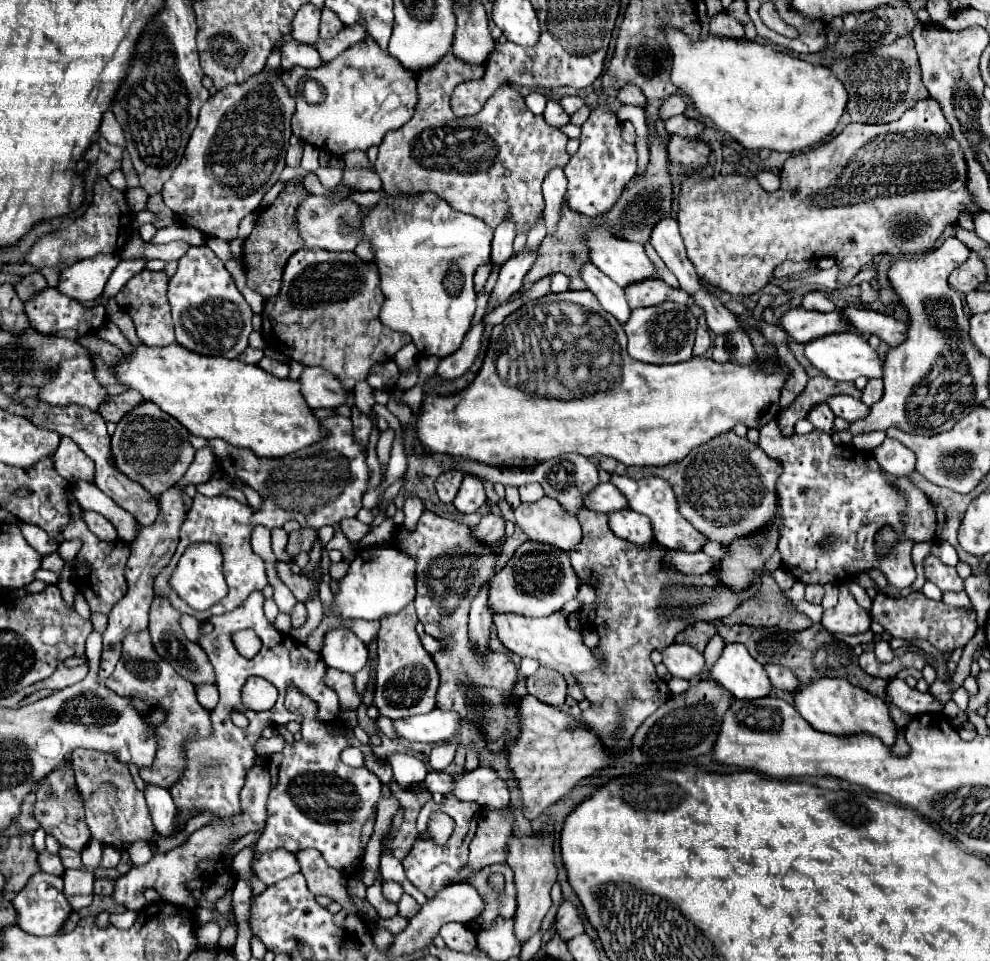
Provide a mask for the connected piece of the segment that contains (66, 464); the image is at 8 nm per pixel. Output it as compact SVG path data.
M66 437L62 439L62 445L52 455L52 461L54 461L54 467L58 469L58 473L64 479L68 479L70 483L76 483L80 479L92 481L92 477L94 477L92 459L74 441L68 441Z

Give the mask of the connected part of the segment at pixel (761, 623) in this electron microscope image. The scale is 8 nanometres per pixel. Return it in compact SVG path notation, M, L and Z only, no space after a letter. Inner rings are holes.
M764 573L762 581L760 581L760 593L754 599L754 605L746 607L746 603L744 603L744 609L736 611L730 619L724 621L724 625L734 625L734 623L746 623L746 625L756 625L756 627L778 627L784 631L802 631L812 625L812 621L804 613L796 611L796 607L786 597L782 597L782 589L776 585L776 581L770 573Z

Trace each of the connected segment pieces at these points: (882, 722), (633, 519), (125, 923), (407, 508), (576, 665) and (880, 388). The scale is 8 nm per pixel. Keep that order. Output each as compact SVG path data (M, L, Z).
M824 679L814 681L808 687L802 687L794 693L796 711L818 731L838 735L838 737L850 737L858 733L868 733L872 737L878 737L884 745L892 747L898 737L898 727L890 717L888 705L880 699L870 695L868 691L848 685L848 681L840 679Z
M624 509L624 513L612 513L612 517L608 519L612 533L620 539L626 539L634 545L650 545L654 541L654 533L648 517L632 509Z
M126 910L122 914L110 915L110 923L121 929L129 929L136 921L137 913L131 910Z
M408 497L406 499L406 503L404 503L404 515L406 515L404 525L406 525L406 529L414 531L416 523L418 523L418 519L422 515L422 511L424 511L424 507L422 507L420 499L416 499L416 497Z
M494 613L494 627L498 639L508 651L516 653L518 657L532 657L542 667L554 669L562 675L596 669L596 665L600 665L600 661L592 657L592 651L582 643L582 633L568 629L568 621L562 617L562 613L552 613L540 619L514 615L514 613Z
M872 379L872 381L868 381L866 389L862 391L862 403L866 403L870 407L876 401L880 401L882 395L884 395L884 383L882 383L882 379Z

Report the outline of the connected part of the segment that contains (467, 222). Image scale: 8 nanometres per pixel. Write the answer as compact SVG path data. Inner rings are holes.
M432 193L398 197L398 213L392 203L394 199L384 199L372 209L372 213L362 213L364 225L360 227L362 239L372 241L374 245L374 261L380 269L380 287L386 297L380 311L380 319L390 329L408 333L420 353L448 357L460 349L462 339L470 329L476 311L476 293L472 277L476 267L490 263L488 257L494 231L488 229L488 225L484 225L484 221L480 221L478 217L456 213L456 209L440 201L440 197L432 197Z

